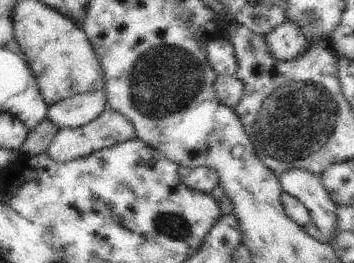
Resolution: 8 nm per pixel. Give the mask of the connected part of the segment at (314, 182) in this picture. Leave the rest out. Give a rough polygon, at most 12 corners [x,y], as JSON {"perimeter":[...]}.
{"perimeter":[[307,170],[280,174],[283,192],[300,200],[330,245],[338,207],[322,177]]}

